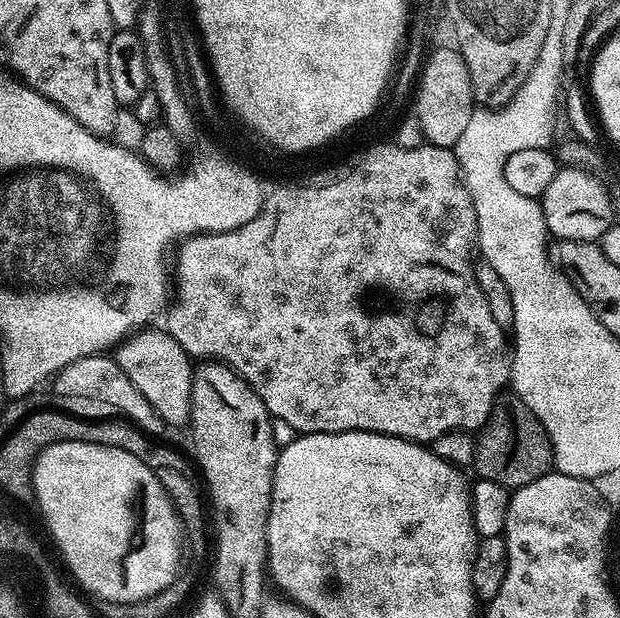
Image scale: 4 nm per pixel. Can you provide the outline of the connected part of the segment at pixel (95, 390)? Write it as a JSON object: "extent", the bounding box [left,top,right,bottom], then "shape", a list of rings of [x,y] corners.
{"extent":[52,355,167,435],"shape":[[[109,355],[95,357],[81,357],[75,363],[71,363],[60,373],[52,378],[53,397],[58,410],[86,419],[100,419],[103,417],[120,417],[126,422],[138,425],[144,433],[158,435],[166,432],[167,426],[164,419],[143,399],[139,387],[123,375],[123,371],[117,366],[116,360]]]}

